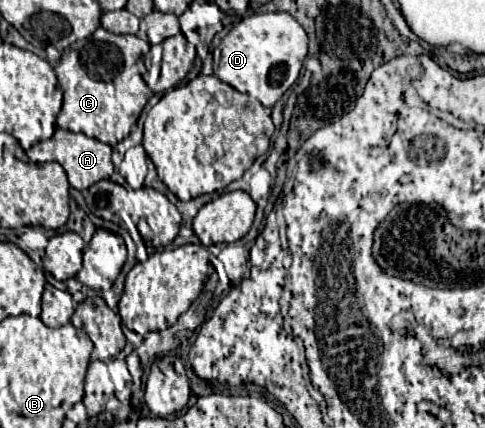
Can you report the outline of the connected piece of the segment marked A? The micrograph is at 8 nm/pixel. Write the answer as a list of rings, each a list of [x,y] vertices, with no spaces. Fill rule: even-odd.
[[[56,129],[54,137],[50,137],[48,141],[54,141],[54,145],[50,145],[50,143],[38,143],[30,151],[26,151],[28,157],[30,157],[30,161],[34,161],[34,163],[46,163],[46,161],[60,163],[64,167],[66,175],[68,175],[70,185],[74,189],[78,189],[78,191],[88,189],[96,181],[108,179],[114,173],[114,167],[112,167],[112,161],[110,161],[112,149],[110,149],[110,145],[100,143],[98,139],[86,137],[84,133],[72,133],[72,131]]]

